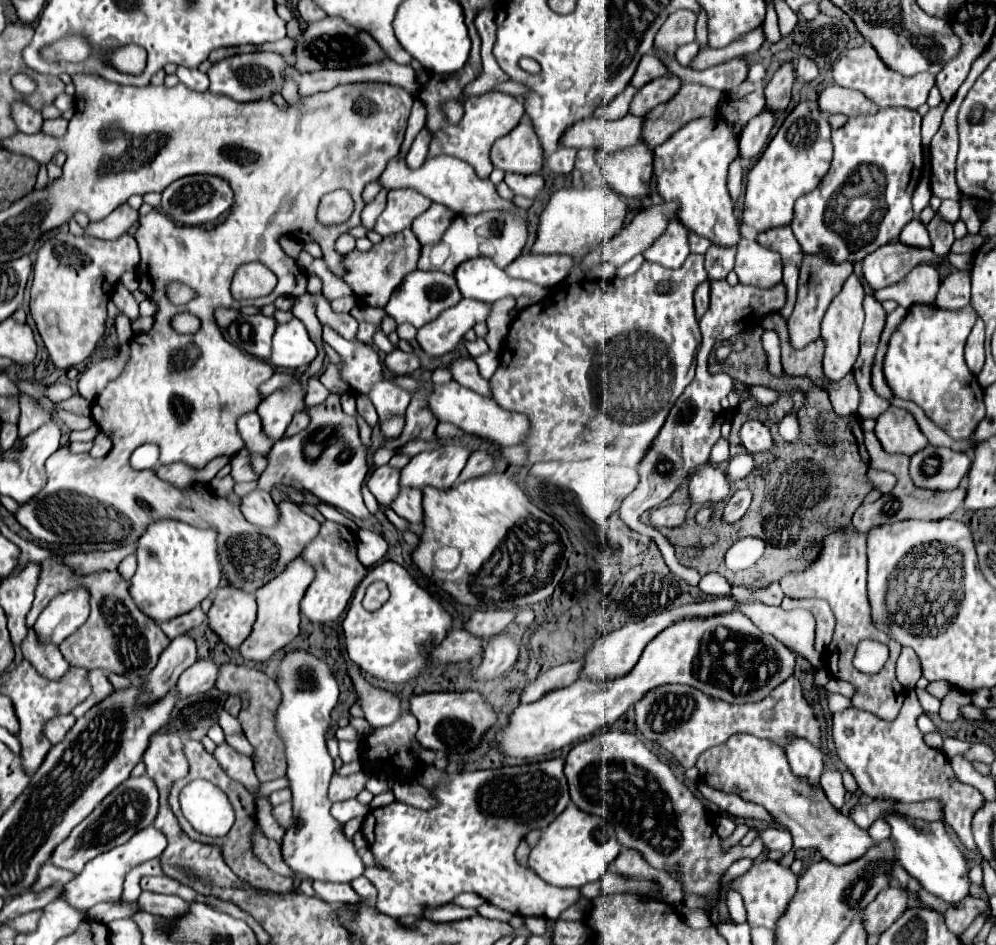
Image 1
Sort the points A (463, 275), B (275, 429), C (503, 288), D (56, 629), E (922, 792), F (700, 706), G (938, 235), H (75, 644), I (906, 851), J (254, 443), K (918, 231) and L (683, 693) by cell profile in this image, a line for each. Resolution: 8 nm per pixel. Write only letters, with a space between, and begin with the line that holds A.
A C
B
D
E
F L
G
H
I
J
K

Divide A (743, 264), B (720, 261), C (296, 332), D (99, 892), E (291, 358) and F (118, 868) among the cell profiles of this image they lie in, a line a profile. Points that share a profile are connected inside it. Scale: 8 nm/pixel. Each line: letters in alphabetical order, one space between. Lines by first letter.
A
B
C E
D F

